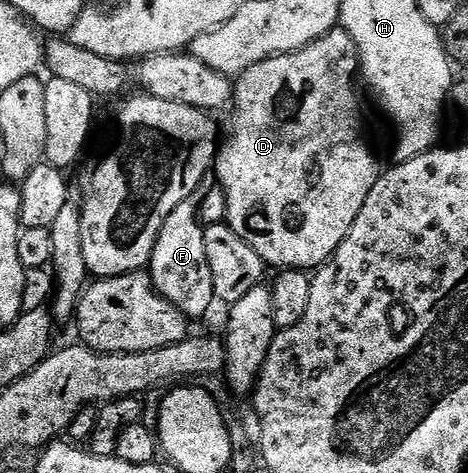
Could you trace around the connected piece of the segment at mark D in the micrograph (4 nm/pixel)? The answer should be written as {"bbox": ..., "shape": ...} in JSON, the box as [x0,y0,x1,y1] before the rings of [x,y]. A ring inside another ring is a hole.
{"bbox":[214,28,382,272],"shape":[[[337,28],[306,48],[262,60],[235,79],[232,119],[216,152],[214,178],[216,174],[219,189],[226,195],[226,225],[262,256],[265,267],[312,272],[329,262],[338,244],[354,228],[370,188],[378,184],[382,165],[368,139],[368,126],[356,95],[359,68],[354,40],[343,28]]]}

